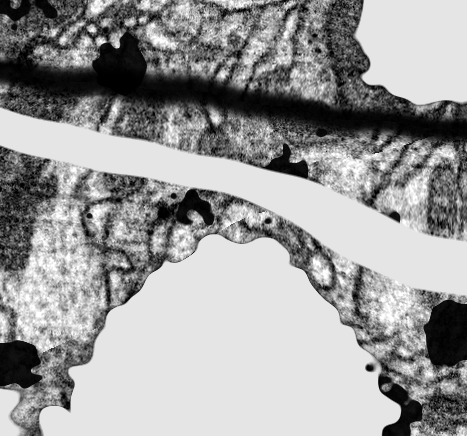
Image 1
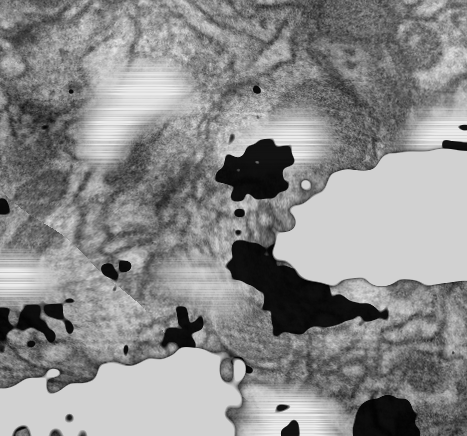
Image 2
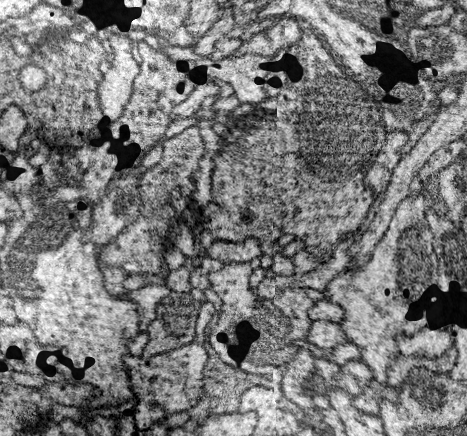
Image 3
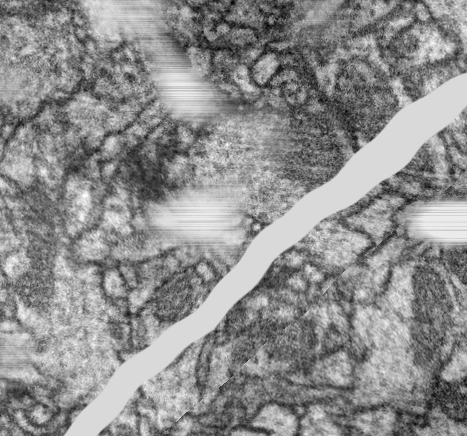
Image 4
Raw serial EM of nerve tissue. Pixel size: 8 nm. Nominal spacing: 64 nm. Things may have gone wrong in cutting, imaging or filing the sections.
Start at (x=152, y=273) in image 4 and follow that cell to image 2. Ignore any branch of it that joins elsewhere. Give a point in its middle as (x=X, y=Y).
(x=137, y=256)

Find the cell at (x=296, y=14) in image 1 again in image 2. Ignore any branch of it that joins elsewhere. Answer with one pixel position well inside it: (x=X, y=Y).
(x=280, y=52)

